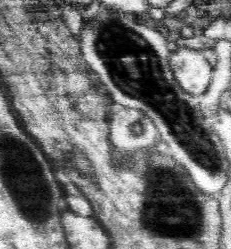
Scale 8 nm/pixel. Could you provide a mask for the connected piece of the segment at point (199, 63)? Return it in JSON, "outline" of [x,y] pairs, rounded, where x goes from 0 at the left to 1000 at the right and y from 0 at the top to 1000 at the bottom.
{"outline":[[[775,189],[758,209],[740,209],[732,265],[766,337],[835,390],[896,365],[931,277],[866,205]]]}

